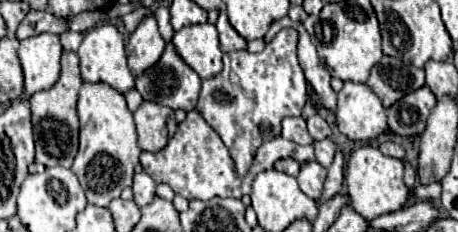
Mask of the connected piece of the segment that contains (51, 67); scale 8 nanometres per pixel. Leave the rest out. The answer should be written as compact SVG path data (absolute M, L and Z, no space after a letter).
M38 34L20 42L18 58L24 70L26 94L48 90L60 76L62 44L58 34Z

